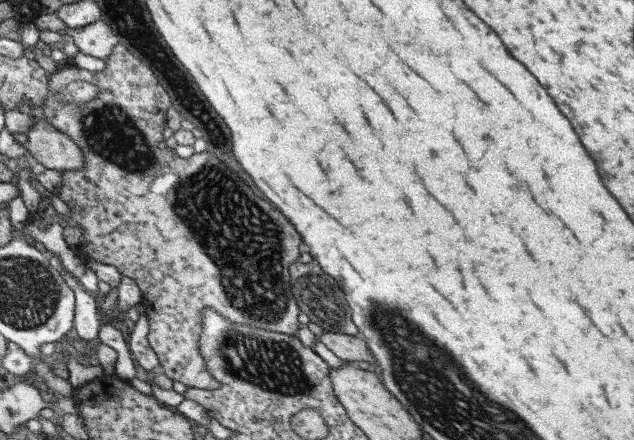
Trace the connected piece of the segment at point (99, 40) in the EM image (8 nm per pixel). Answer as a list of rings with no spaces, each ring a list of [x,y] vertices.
[[[100,19],[80,28],[69,29],[66,33],[71,36],[77,52],[104,62],[117,44],[110,27]]]

